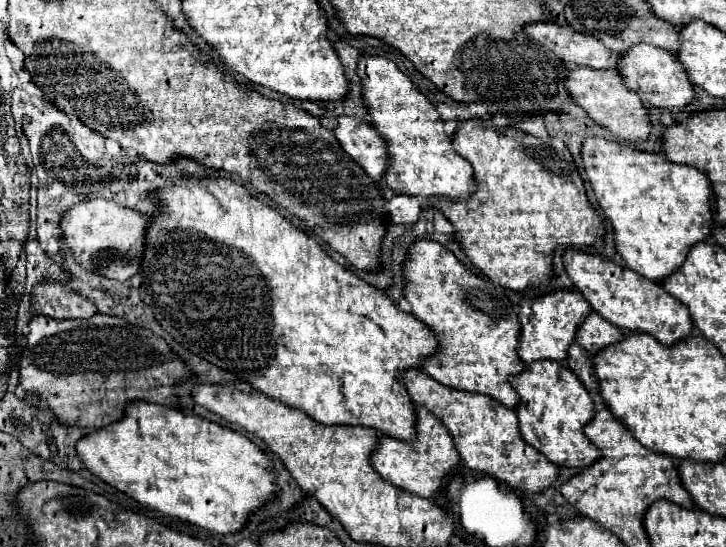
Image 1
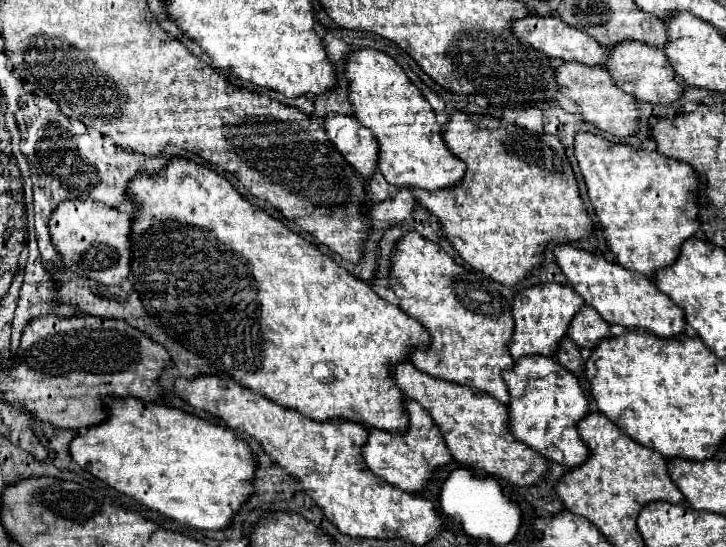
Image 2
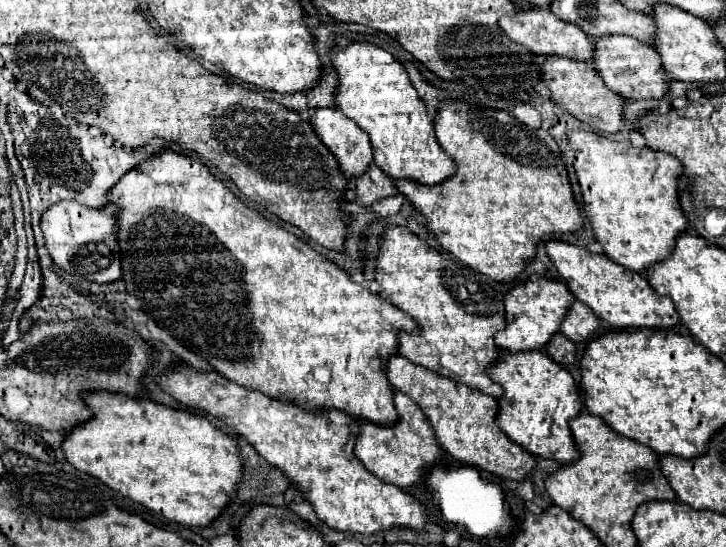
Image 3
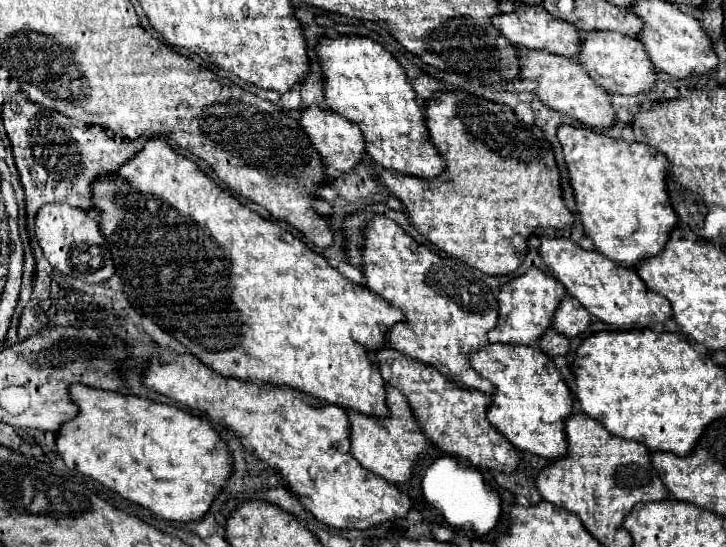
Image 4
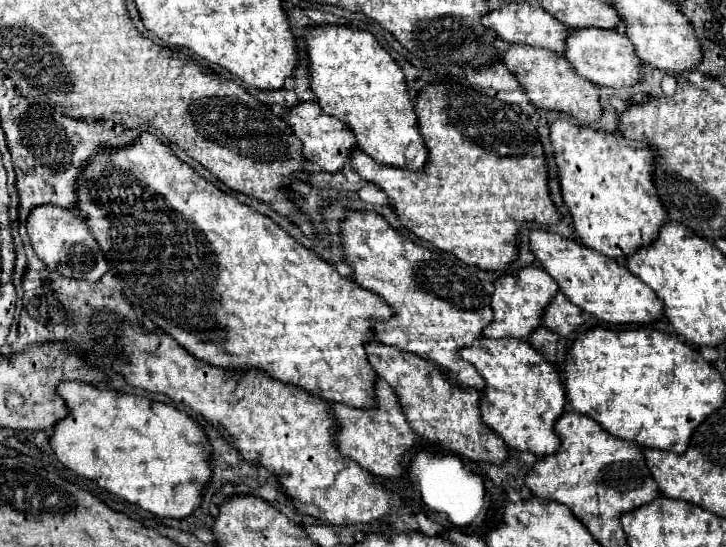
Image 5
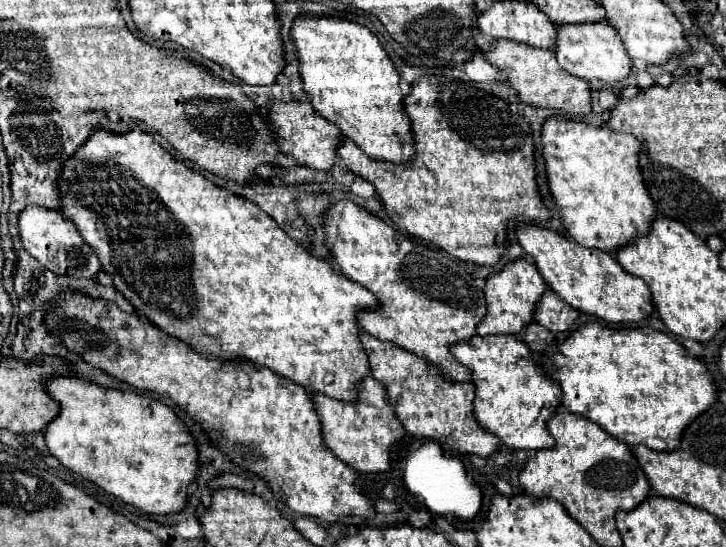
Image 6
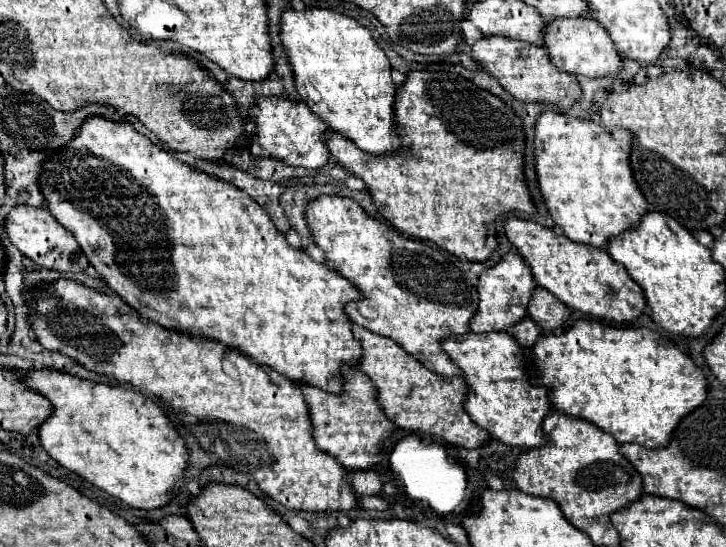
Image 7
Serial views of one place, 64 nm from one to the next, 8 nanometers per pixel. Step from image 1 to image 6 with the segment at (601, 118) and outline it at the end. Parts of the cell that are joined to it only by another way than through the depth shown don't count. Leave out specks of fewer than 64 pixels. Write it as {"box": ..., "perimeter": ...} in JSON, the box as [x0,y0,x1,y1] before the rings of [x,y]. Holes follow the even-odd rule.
{"box":[482,40,590,114],"perimeter":[[[496,40],[488,50],[482,50],[488,64],[506,72],[510,88],[516,90],[518,98],[530,106],[556,108],[568,114],[588,114],[590,112],[590,86],[586,80],[576,78],[562,70],[554,58],[552,50],[534,48],[528,44],[512,42],[512,40]]]}

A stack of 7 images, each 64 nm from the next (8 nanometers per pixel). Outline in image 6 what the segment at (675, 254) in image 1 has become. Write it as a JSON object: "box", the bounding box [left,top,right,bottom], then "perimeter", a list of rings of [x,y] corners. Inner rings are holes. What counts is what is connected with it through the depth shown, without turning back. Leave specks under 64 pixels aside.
{"box":[542,116,656,252],"perimeter":[[[548,116],[542,124],[542,154],[546,160],[546,178],[552,202],[562,218],[566,234],[586,248],[614,252],[614,248],[646,234],[656,208],[642,184],[638,168],[640,142],[632,134],[614,132],[608,126],[592,126],[562,116]]]}

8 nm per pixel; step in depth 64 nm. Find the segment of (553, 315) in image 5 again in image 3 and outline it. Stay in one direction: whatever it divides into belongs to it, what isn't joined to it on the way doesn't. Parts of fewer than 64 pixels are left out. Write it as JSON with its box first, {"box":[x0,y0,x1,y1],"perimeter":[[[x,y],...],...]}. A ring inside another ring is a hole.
{"box":[560,300,598,342],"perimeter":[[[574,300],[570,310],[566,312],[566,318],[560,324],[560,332],[572,342],[584,342],[590,340],[596,330],[598,330],[598,318],[594,316],[594,312],[584,302]]]}

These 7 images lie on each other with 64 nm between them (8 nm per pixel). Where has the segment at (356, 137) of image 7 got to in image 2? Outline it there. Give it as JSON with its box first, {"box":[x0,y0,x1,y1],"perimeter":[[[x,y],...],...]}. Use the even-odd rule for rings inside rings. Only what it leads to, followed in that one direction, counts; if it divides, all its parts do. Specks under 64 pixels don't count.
{"box":[344,48,466,190],"perimeter":[[[360,48],[346,56],[344,72],[346,72],[348,84],[350,84],[348,102],[354,108],[354,118],[358,118],[360,124],[370,128],[372,134],[376,136],[378,148],[380,148],[378,168],[390,184],[400,186],[400,188],[416,186],[416,188],[424,188],[424,190],[438,190],[438,188],[454,186],[464,176],[466,166],[444,146],[444,142],[440,138],[442,126],[436,122],[434,110],[424,100],[420,90],[408,80],[402,66],[394,58],[390,58],[388,54],[384,54],[380,50]]]}

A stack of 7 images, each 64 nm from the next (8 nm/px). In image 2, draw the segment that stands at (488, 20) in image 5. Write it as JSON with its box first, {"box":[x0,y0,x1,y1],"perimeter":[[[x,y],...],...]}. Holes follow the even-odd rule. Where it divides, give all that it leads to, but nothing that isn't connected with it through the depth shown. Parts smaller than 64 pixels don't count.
{"box":[510,16,606,66],"perimeter":[[[526,16],[526,18],[514,20],[514,24],[510,24],[510,30],[520,42],[530,44],[532,48],[540,50],[546,56],[560,58],[560,60],[574,60],[574,62],[588,64],[588,66],[600,66],[606,62],[604,46],[594,42],[594,38],[590,38],[586,32],[574,26],[568,26],[558,16]]]}

